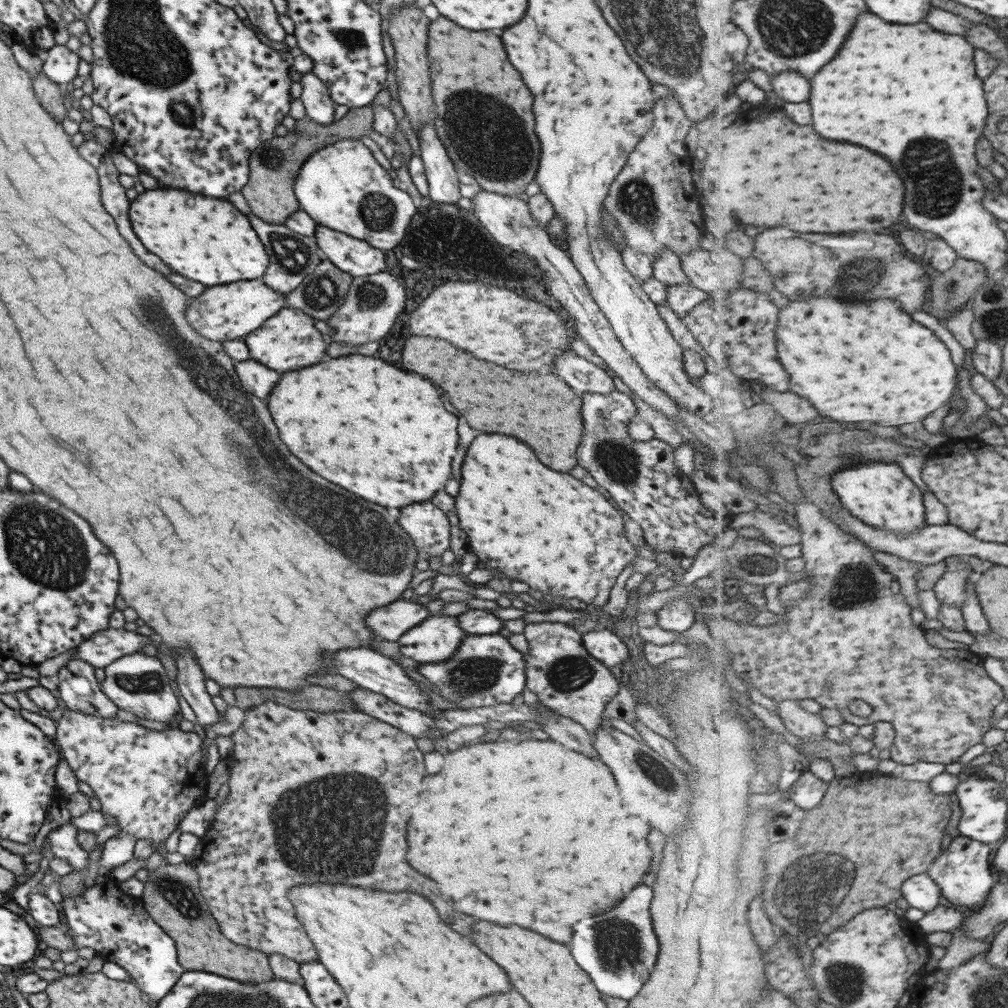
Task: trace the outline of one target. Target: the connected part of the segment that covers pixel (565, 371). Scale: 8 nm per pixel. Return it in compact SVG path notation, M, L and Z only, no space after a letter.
M572 349L564 350L564 354L560 354L556 368L558 374L576 390L576 394L584 392L610 394L615 390L612 377L603 368L578 356Z

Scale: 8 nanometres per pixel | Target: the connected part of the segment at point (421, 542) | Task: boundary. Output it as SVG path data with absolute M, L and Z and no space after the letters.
M430 500L400 508L397 522L428 561L450 549L450 522L446 514Z

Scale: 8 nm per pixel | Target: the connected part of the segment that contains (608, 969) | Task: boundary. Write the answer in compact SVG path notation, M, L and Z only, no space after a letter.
M642 884L636 886L613 909L600 916L576 922L572 940L568 942L570 952L576 964L584 972L588 972L602 996L608 994L612 998L622 998L622 1001L630 1002L654 970L659 953L659 940L650 914L652 899L653 888Z

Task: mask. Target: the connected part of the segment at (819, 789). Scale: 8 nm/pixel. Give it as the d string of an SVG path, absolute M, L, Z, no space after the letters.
M806 771L793 785L793 792L790 798L792 798L800 808L808 811L822 804L822 800L826 798L826 794L828 794L830 788L831 783L816 777L814 772Z

